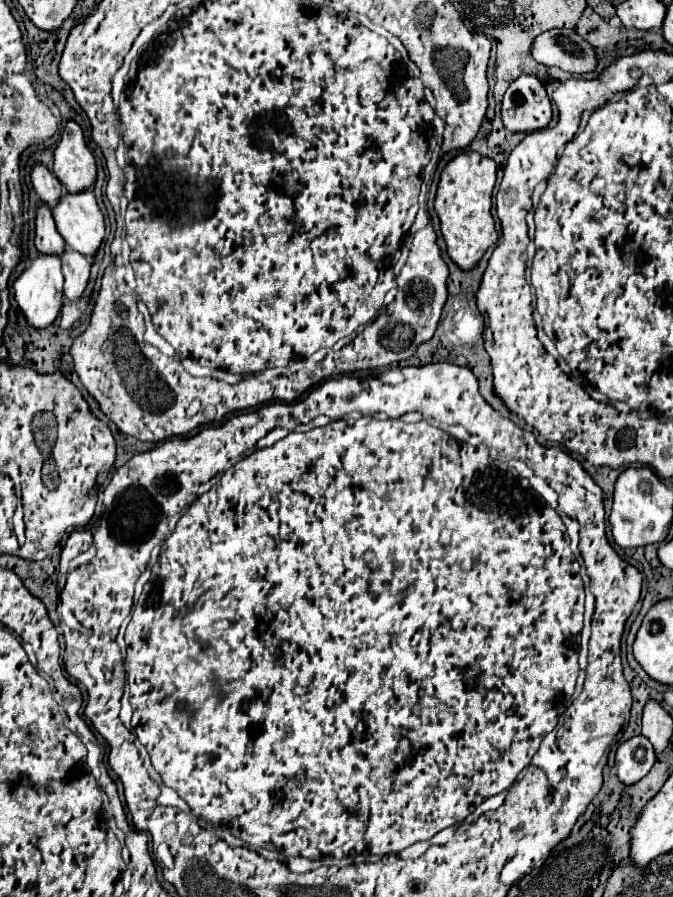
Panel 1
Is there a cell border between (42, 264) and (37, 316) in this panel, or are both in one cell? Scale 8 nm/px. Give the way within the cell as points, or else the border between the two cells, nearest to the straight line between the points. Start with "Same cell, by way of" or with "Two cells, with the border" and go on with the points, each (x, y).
Same cell, by way of (38, 315)

